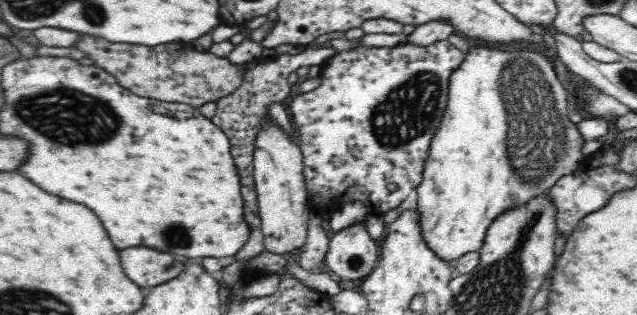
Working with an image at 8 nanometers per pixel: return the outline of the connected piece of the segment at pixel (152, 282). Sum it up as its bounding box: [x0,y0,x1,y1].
[121,246,184,291]

